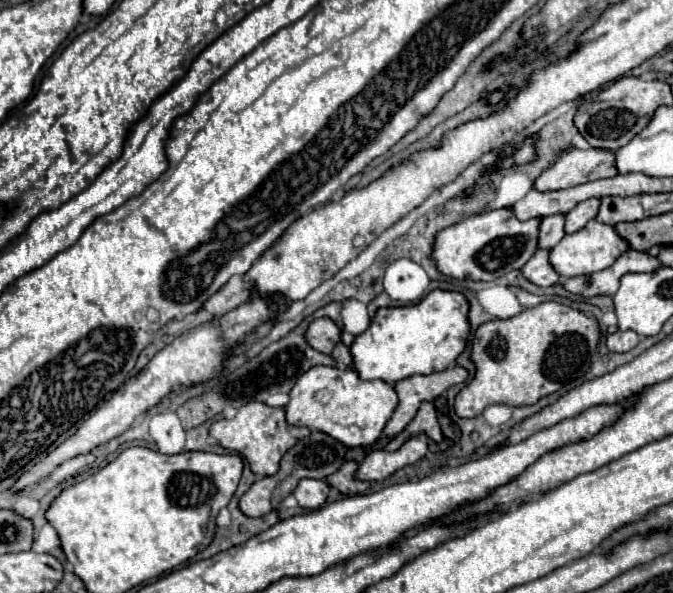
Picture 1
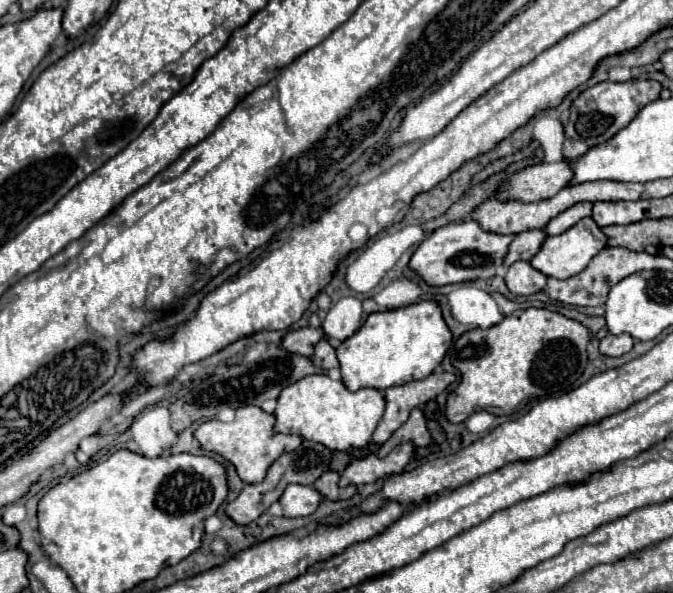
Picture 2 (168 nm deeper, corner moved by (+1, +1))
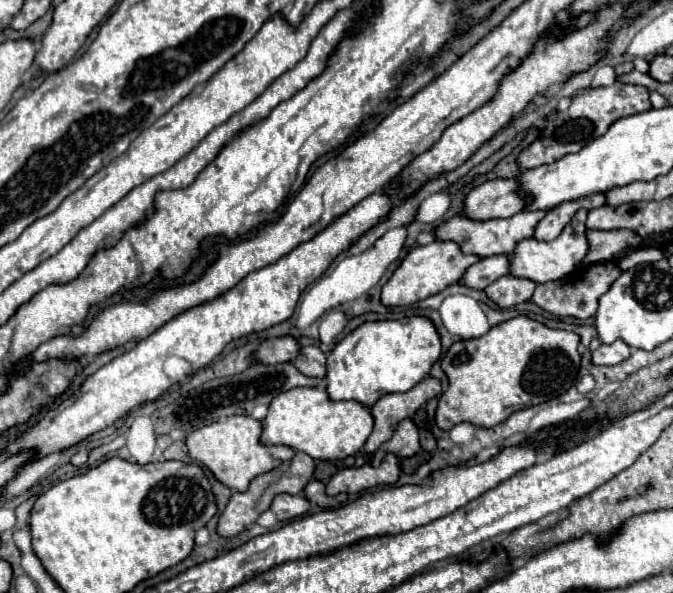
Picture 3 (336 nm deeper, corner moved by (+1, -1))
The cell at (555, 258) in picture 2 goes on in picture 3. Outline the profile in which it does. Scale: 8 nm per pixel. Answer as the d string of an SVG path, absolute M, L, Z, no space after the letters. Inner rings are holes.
M587 208L577 210L577 214L573 216L573 220L563 228L563 232L551 240L551 242L539 242L533 238L521 240L515 250L511 252L511 262L509 262L509 274L515 278L527 278L533 280L537 284L543 282L551 282L551 280L561 280L565 276L569 276L583 260L585 252L589 250L589 244L585 240L585 220L587 220Z

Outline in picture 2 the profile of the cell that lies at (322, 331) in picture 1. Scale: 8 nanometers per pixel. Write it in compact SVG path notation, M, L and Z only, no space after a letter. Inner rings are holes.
M299 328L299 330L291 330L285 334L281 346L285 346L285 350L295 352L295 354L303 354L303 356L311 356L315 350L315 344L323 338L323 328Z

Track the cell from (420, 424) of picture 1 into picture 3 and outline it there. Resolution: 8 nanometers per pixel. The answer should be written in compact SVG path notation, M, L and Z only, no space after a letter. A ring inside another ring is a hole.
M401 420L393 438L383 444L385 452L393 452L399 458L409 458L419 450L419 434L413 420Z

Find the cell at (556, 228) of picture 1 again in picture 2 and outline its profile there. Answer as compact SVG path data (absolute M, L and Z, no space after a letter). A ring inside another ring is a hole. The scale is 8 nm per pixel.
M543 228L517 234L517 238L513 240L513 246L509 246L509 258L505 258L505 266L511 266L517 260L531 260L541 250L547 238L549 236Z

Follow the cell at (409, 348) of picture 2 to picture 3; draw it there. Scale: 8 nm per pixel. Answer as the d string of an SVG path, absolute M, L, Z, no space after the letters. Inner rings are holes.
M423 316L365 322L343 340L327 356L327 394L333 402L355 400L363 406L373 406L381 396L393 392L407 392L419 384L431 370L433 362L441 354L441 340L431 324Z

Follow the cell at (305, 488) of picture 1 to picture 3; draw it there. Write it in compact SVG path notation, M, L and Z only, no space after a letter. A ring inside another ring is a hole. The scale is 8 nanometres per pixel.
M279 494L273 498L269 510L275 512L279 522L287 522L287 520L293 520L297 516L303 516L309 510L309 500L305 500L303 494L297 494L297 496Z

